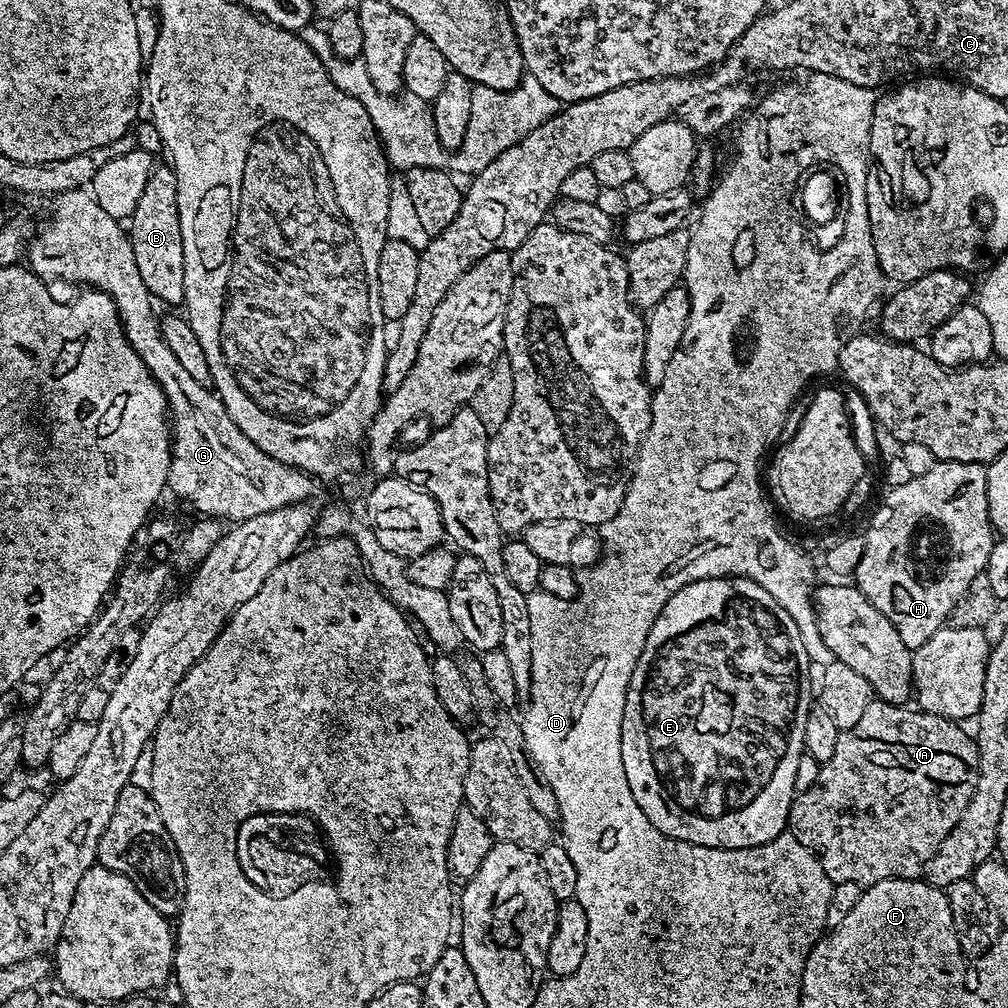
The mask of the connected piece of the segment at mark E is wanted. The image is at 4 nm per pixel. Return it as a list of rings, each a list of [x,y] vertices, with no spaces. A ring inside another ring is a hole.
[[[719,576],[690,582],[668,599],[634,666],[634,674],[628,683],[620,731],[622,766],[626,770],[626,782],[630,782],[630,794],[634,794],[634,802],[642,806],[642,814],[650,818],[659,832],[675,840],[711,848],[762,846],[762,842],[770,842],[782,835],[787,829],[790,806],[797,793],[794,773],[798,770],[801,756],[805,755],[806,714],[814,703],[814,684],[813,681],[812,684],[808,681],[808,668],[810,669],[810,661],[806,646],[802,646],[802,634],[798,634],[794,618],[790,618],[790,614],[786,614],[786,610],[778,606],[770,590],[762,590],[762,586],[758,586],[758,582],[750,578]]]

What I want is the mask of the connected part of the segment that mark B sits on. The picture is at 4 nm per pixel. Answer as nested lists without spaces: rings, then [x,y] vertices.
[[[171,166],[153,167],[149,181],[139,195],[130,217],[130,239],[134,258],[138,261],[138,274],[146,282],[146,290],[164,304],[184,303],[184,251],[182,226],[178,214],[178,178]]]

